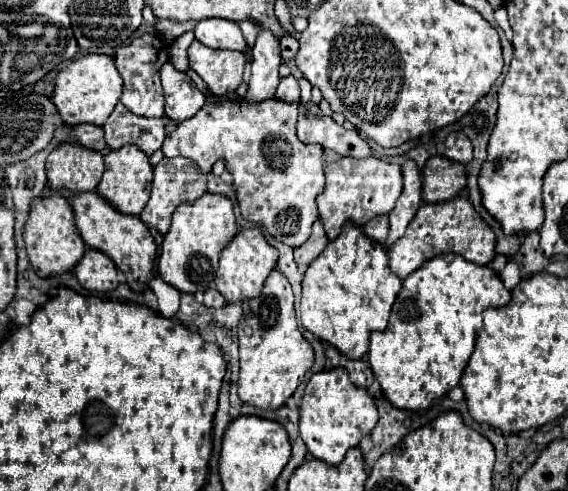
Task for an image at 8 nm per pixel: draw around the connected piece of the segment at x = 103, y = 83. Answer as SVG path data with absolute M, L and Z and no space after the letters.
M86 54L72 60L64 70L56 76L56 88L52 100L68 126L76 124L96 124L102 126L110 114L110 110L118 104L122 96L122 76L116 70L114 58L106 54Z

